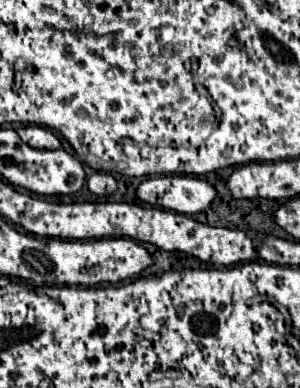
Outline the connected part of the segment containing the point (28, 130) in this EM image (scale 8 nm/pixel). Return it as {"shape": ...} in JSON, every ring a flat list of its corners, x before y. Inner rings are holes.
{"shape":[[34,124,24,126,18,130,18,136,32,148,48,148,48,150,60,148,60,140,44,126,34,126]]}

